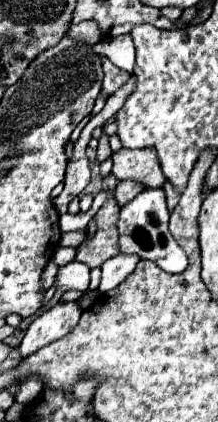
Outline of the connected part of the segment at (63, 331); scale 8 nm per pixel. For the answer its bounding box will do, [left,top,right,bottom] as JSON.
[17,303,81,359]

